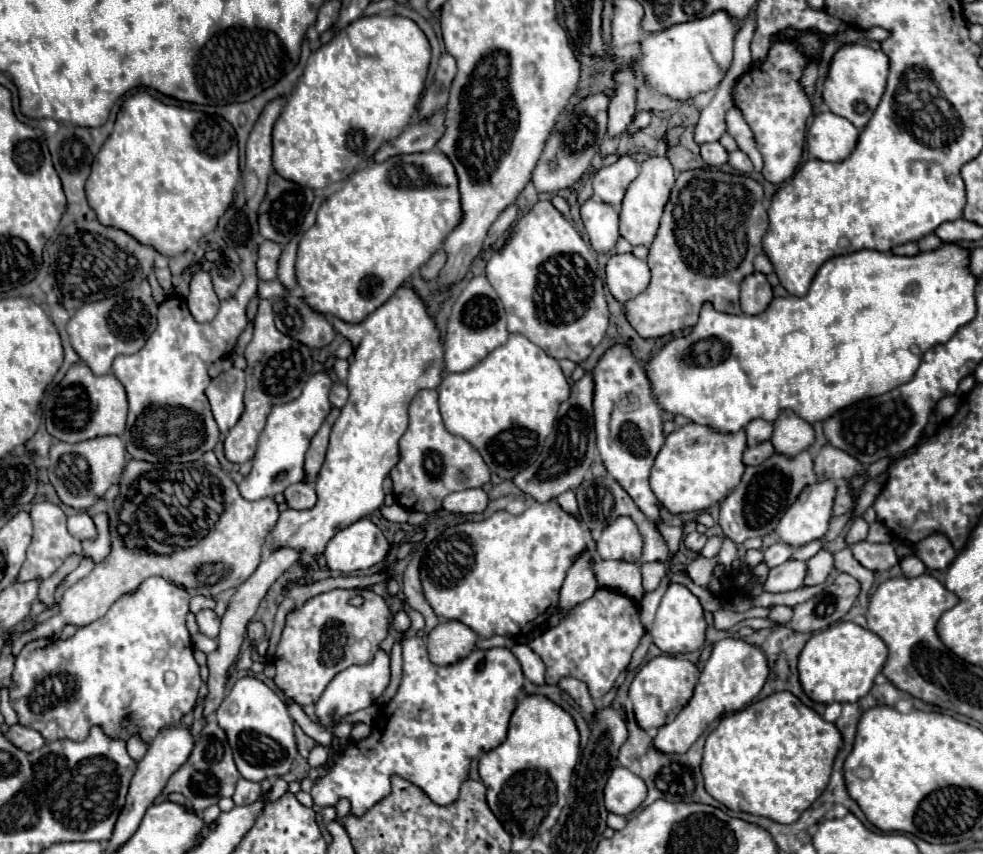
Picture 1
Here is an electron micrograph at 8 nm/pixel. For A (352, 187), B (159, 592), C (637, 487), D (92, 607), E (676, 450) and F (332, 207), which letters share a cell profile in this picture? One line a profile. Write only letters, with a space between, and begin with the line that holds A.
A F
B
C
D
E

